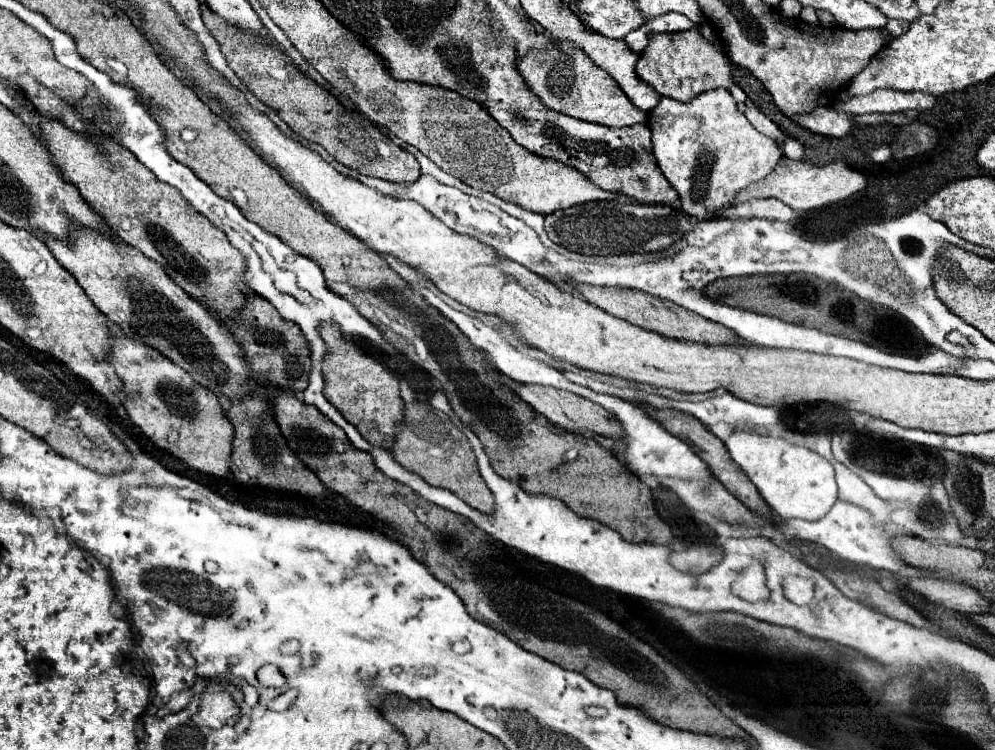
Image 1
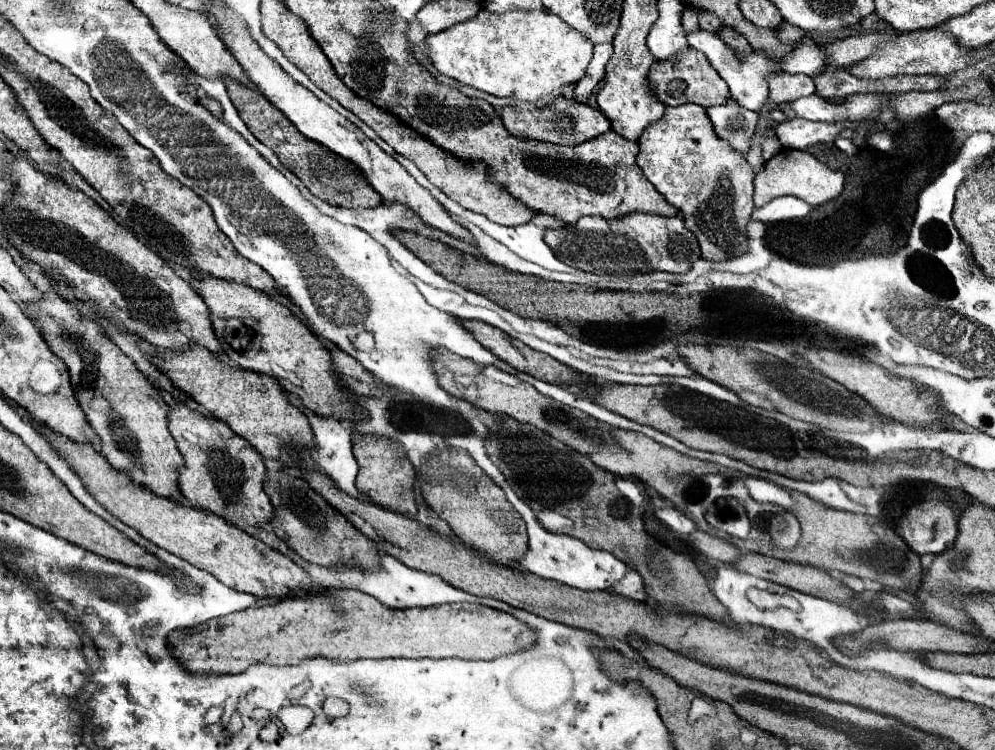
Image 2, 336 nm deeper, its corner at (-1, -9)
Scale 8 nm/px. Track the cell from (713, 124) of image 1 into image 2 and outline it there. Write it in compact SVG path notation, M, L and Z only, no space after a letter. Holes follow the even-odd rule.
M701 105L667 107L665 115L649 125L639 137L637 165L653 187L681 211L685 227L695 233L701 245L701 257L707 261L727 261L747 253L747 223L753 211L753 171L743 153L731 149L731 145L717 137L711 121Z

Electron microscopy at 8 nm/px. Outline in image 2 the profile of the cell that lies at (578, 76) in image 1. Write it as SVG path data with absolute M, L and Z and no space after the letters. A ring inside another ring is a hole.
M557 97L551 105L537 109L537 111L519 111L519 109L505 107L505 109L501 109L499 117L501 117L503 125L507 127L507 131L515 137L537 139L537 141L565 145L565 147L575 147L575 145L589 141L593 137L599 137L601 133L607 133L611 129L611 123L599 109L593 109L585 103L569 101L565 97Z

